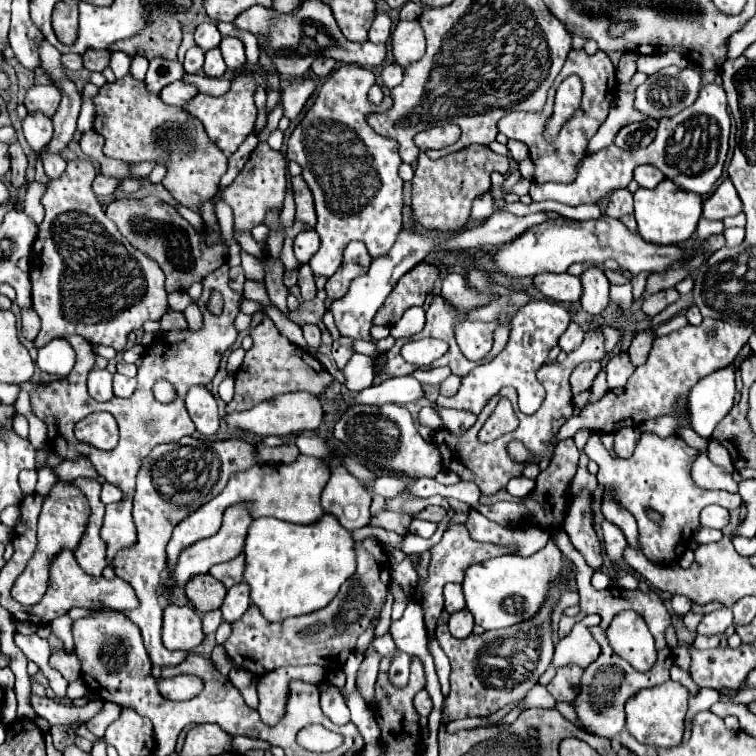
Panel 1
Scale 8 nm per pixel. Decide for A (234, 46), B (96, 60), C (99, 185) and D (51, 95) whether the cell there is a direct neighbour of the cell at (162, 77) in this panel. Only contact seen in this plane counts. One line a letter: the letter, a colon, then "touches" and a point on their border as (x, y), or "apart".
A: apart
B: apart
C: apart
D: apart

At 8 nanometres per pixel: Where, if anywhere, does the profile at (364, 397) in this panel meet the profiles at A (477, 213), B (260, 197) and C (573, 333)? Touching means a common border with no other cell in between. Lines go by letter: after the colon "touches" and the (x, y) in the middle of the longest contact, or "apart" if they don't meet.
A: apart
B: apart
C: apart

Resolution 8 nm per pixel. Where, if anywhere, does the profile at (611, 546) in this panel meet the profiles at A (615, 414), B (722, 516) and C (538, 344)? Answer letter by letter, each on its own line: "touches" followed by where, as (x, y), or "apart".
A: apart
B: apart
C: apart

